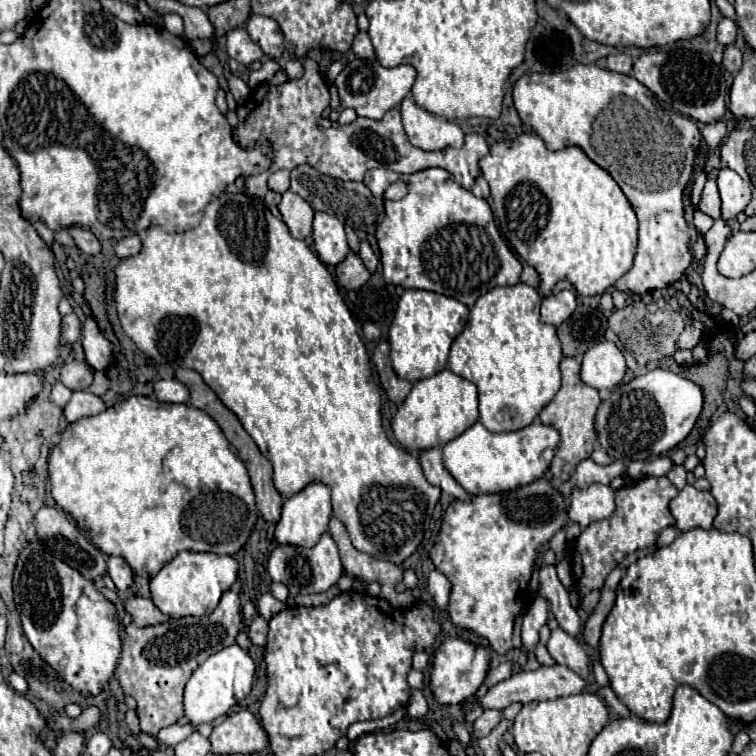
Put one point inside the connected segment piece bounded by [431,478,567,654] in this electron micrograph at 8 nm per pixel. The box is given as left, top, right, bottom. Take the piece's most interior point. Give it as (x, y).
(486, 547)

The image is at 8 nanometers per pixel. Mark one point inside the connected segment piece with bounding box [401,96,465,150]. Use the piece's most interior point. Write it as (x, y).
(425, 131)

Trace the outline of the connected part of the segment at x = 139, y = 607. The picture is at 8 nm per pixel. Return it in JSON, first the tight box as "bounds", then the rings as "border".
{"bounds":[125,596,171,626],"border":[[[139,596],[131,598],[131,600],[127,600],[125,610],[133,616],[133,622],[137,626],[157,626],[157,624],[171,620],[169,616],[161,614],[159,608],[149,598],[139,598]]]}

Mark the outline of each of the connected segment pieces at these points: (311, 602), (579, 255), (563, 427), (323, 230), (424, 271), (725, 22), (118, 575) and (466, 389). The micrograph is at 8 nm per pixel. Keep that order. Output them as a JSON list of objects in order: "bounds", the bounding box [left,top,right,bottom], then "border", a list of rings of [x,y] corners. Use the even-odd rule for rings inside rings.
[{"bounds":[297,584,341,606],"border":[[[335,584],[335,586],[331,586],[327,592],[321,592],[321,594],[299,596],[299,598],[297,598],[297,602],[299,602],[299,604],[303,604],[303,606],[323,606],[323,604],[327,604],[329,600],[333,600],[339,592],[341,592],[341,590],[339,590],[339,586]]]},{"bounds":[479,134,637,296],"border":[[[521,134],[519,138],[513,140],[511,146],[503,144],[503,142],[497,142],[491,146],[489,154],[483,156],[479,160],[479,168],[485,176],[485,180],[489,182],[491,186],[491,196],[493,196],[493,206],[497,210],[497,220],[499,220],[499,228],[503,232],[503,236],[507,238],[507,242],[513,246],[513,250],[519,254],[521,260],[525,260],[529,266],[533,266],[541,278],[541,286],[539,290],[547,296],[551,294],[551,288],[559,282],[559,280],[569,280],[575,290],[581,294],[581,296],[595,296],[595,294],[603,294],[607,288],[611,288],[633,264],[633,256],[635,256],[637,248],[637,216],[629,204],[629,200],[625,198],[625,194],[621,192],[621,188],[617,186],[617,182],[611,178],[609,172],[605,172],[601,166],[597,166],[581,148],[577,146],[567,146],[563,150],[557,150],[557,152],[551,152],[545,148],[543,140],[537,136],[537,134]]]},{"bounds":[539,358,601,482],"border":[[[563,358],[561,360],[561,374],[563,374],[561,390],[539,414],[543,424],[549,424],[549,426],[557,428],[559,434],[561,434],[559,450],[557,450],[557,454],[555,454],[551,466],[549,466],[555,480],[561,480],[561,482],[569,480],[569,476],[573,474],[579,460],[589,458],[589,454],[593,450],[593,444],[595,444],[595,438],[597,438],[597,434],[595,434],[595,414],[597,414],[597,408],[601,404],[601,398],[599,398],[595,388],[581,382],[579,372],[581,372],[581,364],[577,362],[577,358]]]},{"bounds":[313,212,351,266],"border":[[[317,212],[313,220],[313,242],[317,256],[327,266],[337,266],[351,252],[347,246],[343,222],[325,212]]]},{"bounds":[365,168,523,308],"border":[[[375,168],[367,172],[365,186],[373,194],[385,194],[397,180],[403,180],[409,192],[397,202],[385,200],[385,218],[377,228],[385,282],[403,288],[431,290],[455,298],[467,308],[489,290],[519,282],[523,266],[501,238],[491,208],[483,198],[459,186],[443,168],[427,168],[413,176]]]},{"bounds":[717,18,737,46],"border":[[[723,18],[719,22],[719,28],[717,28],[717,42],[723,44],[723,46],[731,46],[731,44],[735,44],[735,40],[737,40],[735,22],[729,20],[729,18]]]},{"bounds":[107,556,133,592],"border":[[[109,556],[107,558],[107,568],[109,568],[109,576],[115,582],[119,592],[125,592],[133,586],[133,570],[129,568],[129,564],[125,560],[121,560],[119,556]]]},{"bounds":[391,368,479,450],"border":[[[445,368],[439,374],[413,384],[409,396],[393,416],[391,428],[397,442],[403,448],[429,450],[435,446],[445,446],[453,438],[461,436],[467,428],[471,428],[477,420],[479,420],[479,410],[477,410],[475,384]]]}]

